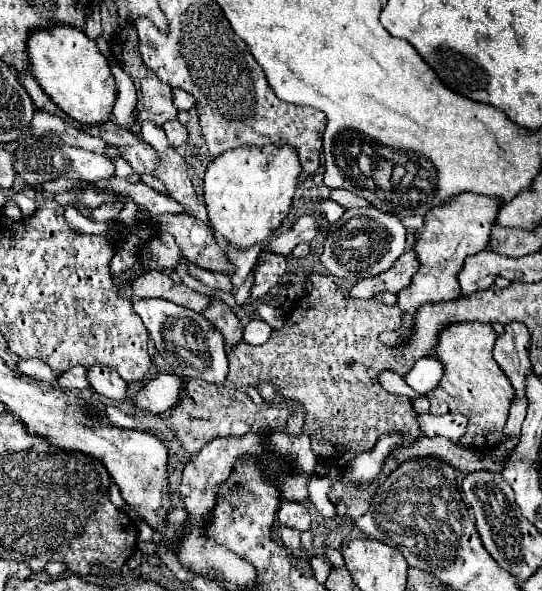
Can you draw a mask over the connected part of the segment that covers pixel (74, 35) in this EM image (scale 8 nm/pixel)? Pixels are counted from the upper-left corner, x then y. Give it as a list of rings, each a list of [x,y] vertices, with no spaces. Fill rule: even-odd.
[[[67,24],[37,28],[27,38],[27,54],[39,86],[67,116],[81,124],[101,124],[109,120],[115,104],[115,82],[107,58],[83,30]]]

